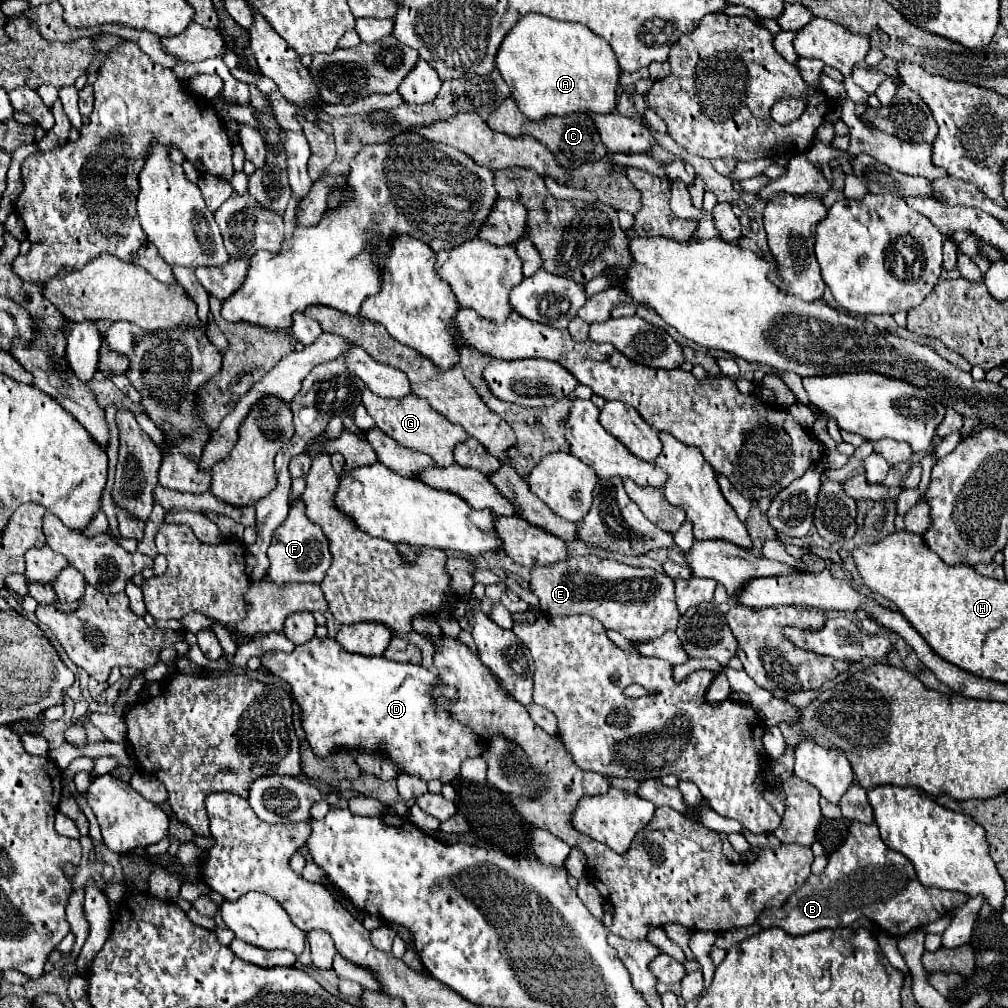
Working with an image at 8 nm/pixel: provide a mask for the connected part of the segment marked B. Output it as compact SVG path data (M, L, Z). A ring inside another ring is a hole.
M852 822L850 836L830 858L820 876L812 874L788 902L780 908L764 910L760 914L760 928L778 926L792 936L804 936L824 928L852 926L854 920L862 916L876 922L888 934L900 938L914 928L922 928L938 918L942 918L956 904L968 902L968 896L946 892L938 888L922 886L916 878L910 860L894 850L890 850L880 834L878 826Z

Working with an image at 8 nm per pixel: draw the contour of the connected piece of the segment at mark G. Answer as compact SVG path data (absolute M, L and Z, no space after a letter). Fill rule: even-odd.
M364 388L362 402L364 402L368 414L374 418L374 422L380 430L384 430L398 444L428 454L436 462L436 466L450 466L454 462L454 456L452 456L454 446L470 438L462 426L450 424L436 410L432 410L428 406L428 402L424 402L416 394L408 394L400 400L394 400L394 398L380 398L380 396L372 394L368 388Z

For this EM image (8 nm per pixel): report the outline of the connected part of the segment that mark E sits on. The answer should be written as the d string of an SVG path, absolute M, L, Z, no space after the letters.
M594 554L566 558L552 566L530 570L530 588L540 598L542 612L550 616L588 614L606 628L620 632L626 640L650 640L666 630L676 630L678 608L674 580L652 568L634 568Z

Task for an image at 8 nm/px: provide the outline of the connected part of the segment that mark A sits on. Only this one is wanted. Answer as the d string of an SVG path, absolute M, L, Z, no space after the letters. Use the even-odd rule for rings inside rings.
M528 14L504 38L496 68L504 76L518 108L532 120L564 116L572 112L612 112L620 68L614 50L588 26L560 22L544 14Z

